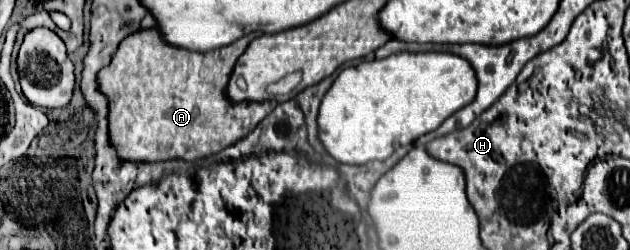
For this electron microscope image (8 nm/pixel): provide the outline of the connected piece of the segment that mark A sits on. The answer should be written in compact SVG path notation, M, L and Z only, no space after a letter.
M145 30L127 36L109 66L101 68L97 74L99 92L105 94L109 106L109 142L117 150L119 160L127 162L163 162L163 160L185 160L195 162L199 158L207 158L209 154L217 154L223 148L239 142L255 126L277 106L275 100L267 102L249 102L249 104L231 104L225 96L225 86L229 82L229 74L237 62L237 58L245 52L249 42L259 34L247 34L241 40L211 50L211 52L191 52L183 48L173 48L165 44L159 32Z

